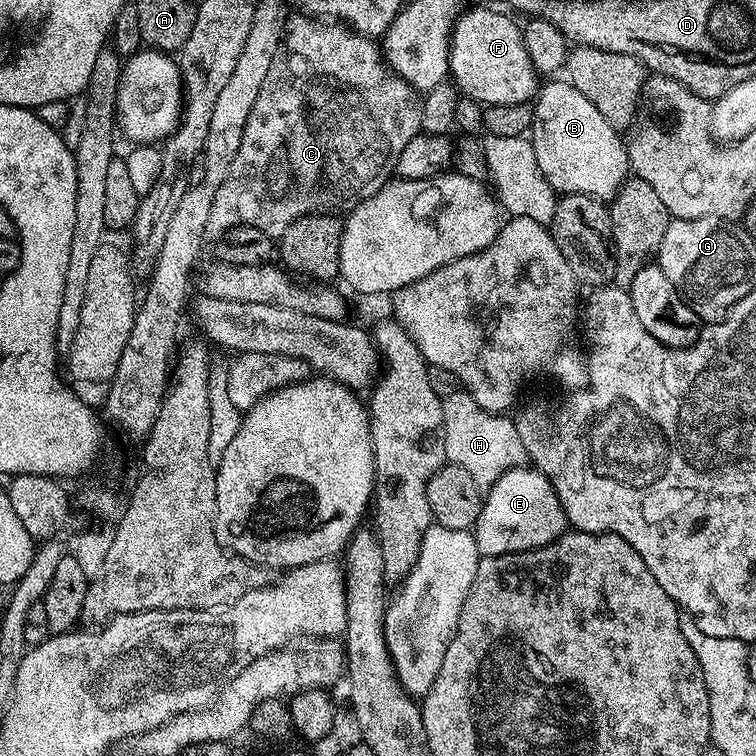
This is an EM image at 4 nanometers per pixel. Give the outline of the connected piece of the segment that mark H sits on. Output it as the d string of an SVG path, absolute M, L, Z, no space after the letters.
M459 390L460 392L452 392L447 397L443 397L440 409L442 410L442 447L445 457L451 463L462 466L462 470L470 473L470 478L474 478L474 482L481 490L487 490L492 487L494 482L498 482L498 478L503 472L509 472L511 468L519 468L529 463L528 451L522 446L522 438L518 438L518 430L515 423L507 415L488 412L482 406L478 406L478 402L467 390Z

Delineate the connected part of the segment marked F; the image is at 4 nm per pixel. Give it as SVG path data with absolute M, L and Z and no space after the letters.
M492 8L466 11L455 17L451 27L448 67L455 87L484 106L531 101L538 92L538 73L528 57L521 25Z

